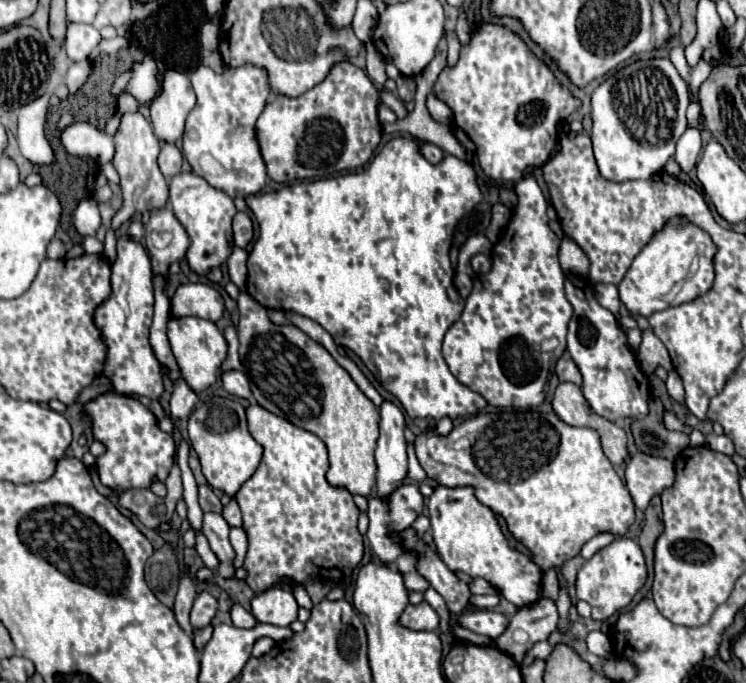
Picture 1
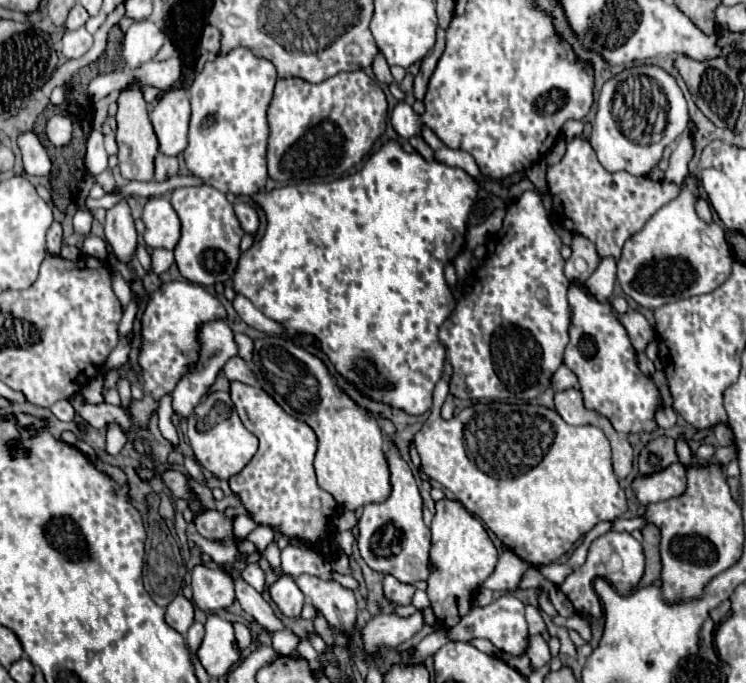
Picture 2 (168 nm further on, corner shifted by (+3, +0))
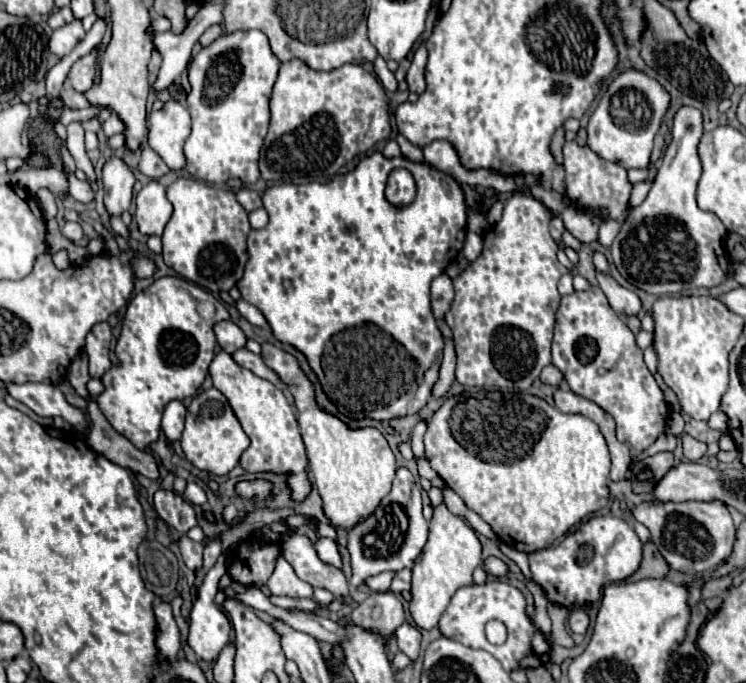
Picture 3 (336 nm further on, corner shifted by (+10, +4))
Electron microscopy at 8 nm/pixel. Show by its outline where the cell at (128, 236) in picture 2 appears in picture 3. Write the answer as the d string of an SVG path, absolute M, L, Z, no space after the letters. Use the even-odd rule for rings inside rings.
M110 158L104 164L104 206L110 216L122 216L132 202L134 176L130 168L118 160Z

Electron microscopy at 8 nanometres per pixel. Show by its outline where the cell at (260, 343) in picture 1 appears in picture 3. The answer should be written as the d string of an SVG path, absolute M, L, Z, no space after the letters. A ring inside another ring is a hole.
M264 342L262 344L262 362L274 370L280 378L280 384L284 386L284 394L290 394L296 410L298 410L298 424L300 424L300 434L304 438L310 470L314 476L314 484L322 496L324 502L324 512L332 520L336 528L344 526L346 530L358 524L362 518L370 516L382 496L390 492L392 480L394 480L394 470L396 470L396 460L394 452L390 450L386 438L382 436L380 430L368 426L368 428L350 428L346 426L340 418L334 414L322 410L316 402L314 394L314 384L302 370L300 362L288 354L286 350Z

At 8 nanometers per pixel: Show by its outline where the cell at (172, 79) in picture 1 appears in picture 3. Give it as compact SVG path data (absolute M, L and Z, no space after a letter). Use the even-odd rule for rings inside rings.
M168 100L160 110L148 116L148 144L168 164L170 170L182 170L186 160L182 146L190 136L190 114L186 106Z

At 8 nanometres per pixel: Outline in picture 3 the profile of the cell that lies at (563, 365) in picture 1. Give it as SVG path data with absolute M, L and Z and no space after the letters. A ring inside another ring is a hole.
M548 364L548 366L542 370L542 374L540 374L540 380L542 380L544 384L550 384L550 386L558 386L558 384L564 380L564 376L562 376L562 372L560 372L556 366Z

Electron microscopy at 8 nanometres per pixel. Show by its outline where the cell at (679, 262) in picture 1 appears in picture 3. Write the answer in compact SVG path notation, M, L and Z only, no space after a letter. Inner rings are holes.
M690 106L680 108L674 116L672 144L664 152L654 186L646 200L630 212L610 248L618 272L632 286L654 296L714 288L730 274L728 254L722 244L726 226L716 214L704 212L696 204L696 184L702 174L696 150L700 136L702 114Z

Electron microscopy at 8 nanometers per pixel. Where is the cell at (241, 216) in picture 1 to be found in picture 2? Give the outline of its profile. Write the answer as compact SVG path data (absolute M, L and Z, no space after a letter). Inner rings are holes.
M237 202L235 204L235 214L237 214L237 218L239 218L239 222L241 222L245 232L257 232L259 216L257 216L257 210L251 204Z

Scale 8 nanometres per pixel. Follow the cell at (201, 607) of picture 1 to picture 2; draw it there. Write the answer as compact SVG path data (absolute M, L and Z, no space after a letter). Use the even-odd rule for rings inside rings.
M197 564L191 572L193 604L211 612L213 608L227 608L235 600L233 576L223 568L211 568L209 564Z

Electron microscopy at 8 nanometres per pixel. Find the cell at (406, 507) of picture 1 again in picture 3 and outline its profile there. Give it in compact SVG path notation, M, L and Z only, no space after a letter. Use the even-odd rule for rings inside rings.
M404 622L396 630L397 645L400 651L407 654L412 660L416 660L419 656L421 633L420 631L407 622Z

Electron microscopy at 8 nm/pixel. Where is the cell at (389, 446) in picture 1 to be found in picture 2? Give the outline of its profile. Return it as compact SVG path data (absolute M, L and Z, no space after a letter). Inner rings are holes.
M389 446L387 450L387 462L391 470L391 486L393 492L385 502L379 504L367 504L359 518L359 534L357 534L357 546L367 562L367 566L381 574L391 574L399 582L413 584L419 580L427 580L429 576L429 544L431 544L431 532L423 524L421 510L423 510L423 498L417 488L417 480L405 460L401 460L399 452Z

